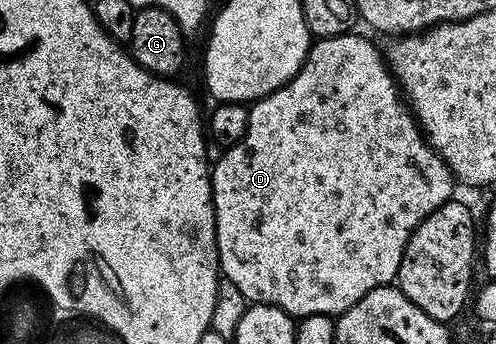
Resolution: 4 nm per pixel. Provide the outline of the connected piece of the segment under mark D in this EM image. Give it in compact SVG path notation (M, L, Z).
M349 32L338 36L330 36L329 38L316 38L308 47L308 59L302 64L302 68L295 74L285 86L279 86L274 92L270 92L264 98L257 98L250 106L250 124L246 128L246 136L242 136L240 142L235 142L233 146L227 147L223 151L224 154L220 159L215 159L214 165L210 170L212 180L212 203L216 209L216 247L218 248L218 260L220 261L220 273L223 278L230 280L234 284L234 288L238 288L238 292L242 292L242 296L247 298L249 303L270 304L282 308L287 314L292 315L293 319L299 320L306 316L314 316L315 314L331 314L339 316L345 310L349 310L354 304L358 304L358 300L362 300L362 296L366 296L366 292L370 292L379 286L386 286L395 283L396 273L402 264L402 256L406 244L410 240L410 236L418 228L418 224L422 224L422 220L426 220L426 216L430 216L438 208L442 208L442 204L453 201L452 182L454 183L454 175L452 169L448 167L438 155L436 150L429 144L428 139L424 137L424 131L416 124L415 117L405 99L402 97L401 91L398 89L397 83L394 81L393 75L389 73L390 67L380 54L376 51L376 46L368 38L363 38L357 32Z

